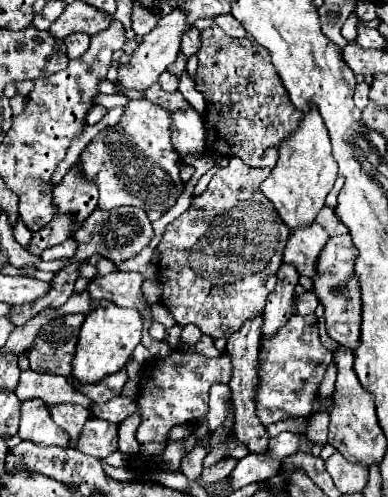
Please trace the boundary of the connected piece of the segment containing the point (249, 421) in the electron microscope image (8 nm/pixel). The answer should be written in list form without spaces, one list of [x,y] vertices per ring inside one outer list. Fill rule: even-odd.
[[[261,317],[247,321],[233,337],[227,339],[227,353],[231,357],[233,365],[233,377],[229,381],[231,395],[233,395],[233,407],[235,407],[235,425],[233,431],[241,443],[247,445],[251,453],[265,453],[267,451],[267,427],[259,421],[257,409],[255,409],[255,395],[257,395],[257,365],[259,365],[259,345],[261,345]]]

